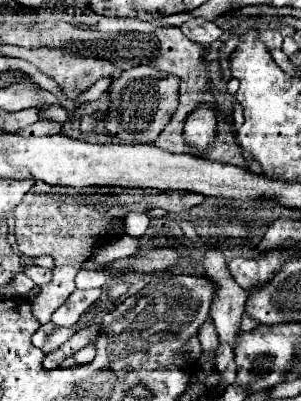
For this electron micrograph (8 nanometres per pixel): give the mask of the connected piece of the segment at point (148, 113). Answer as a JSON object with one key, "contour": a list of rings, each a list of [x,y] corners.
{"contour":[[[140,65],[128,71],[122,71],[108,89],[110,107],[106,111],[106,131],[118,141],[126,143],[154,143],[164,127],[170,123],[176,107],[178,107],[178,85],[180,79],[168,73],[162,73],[150,65]]]}

